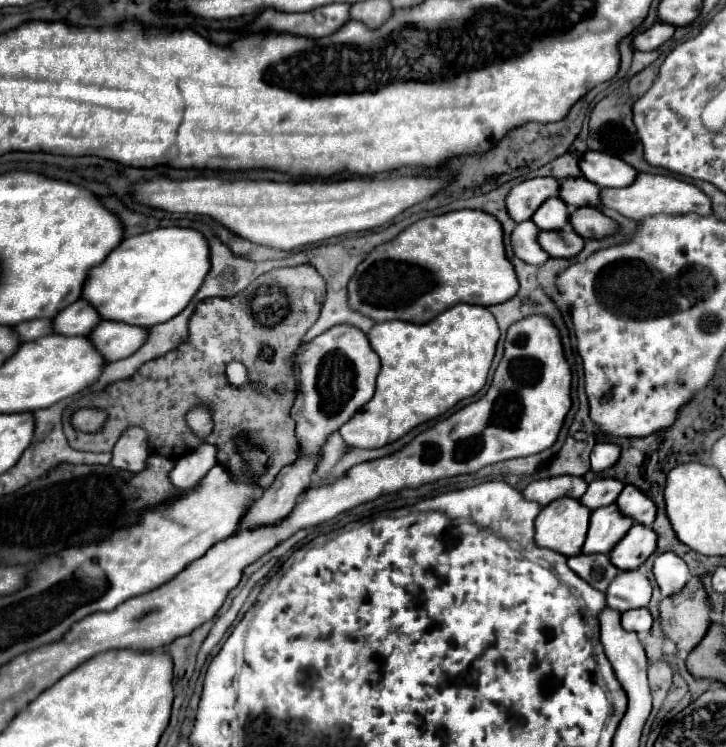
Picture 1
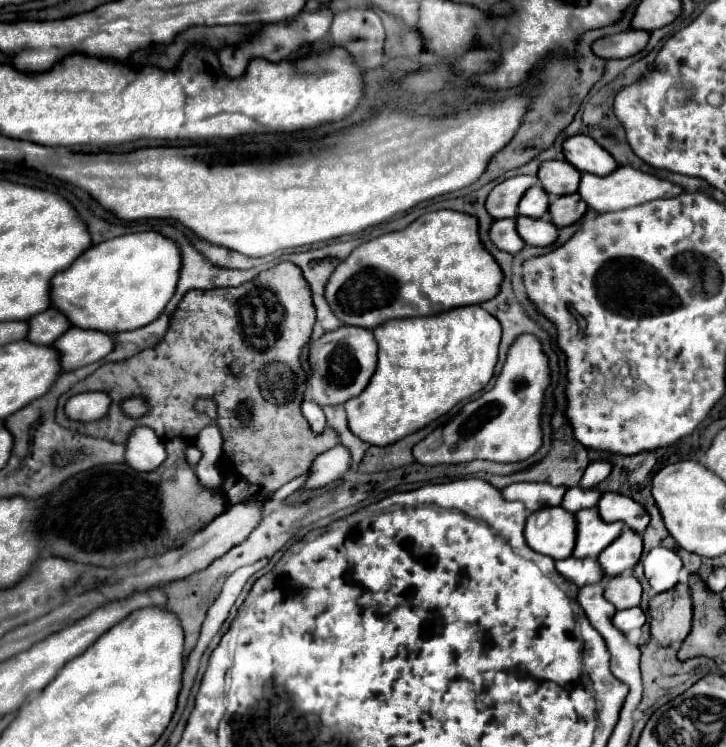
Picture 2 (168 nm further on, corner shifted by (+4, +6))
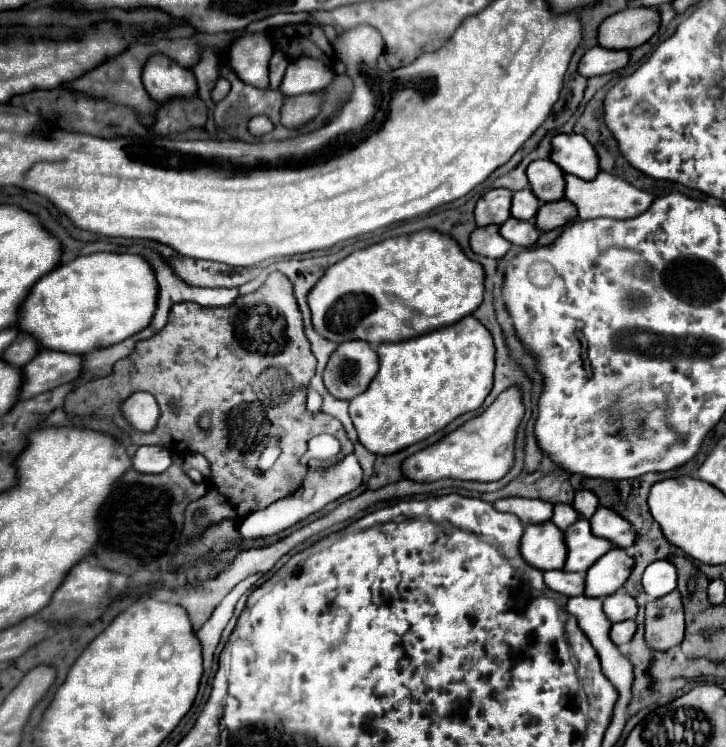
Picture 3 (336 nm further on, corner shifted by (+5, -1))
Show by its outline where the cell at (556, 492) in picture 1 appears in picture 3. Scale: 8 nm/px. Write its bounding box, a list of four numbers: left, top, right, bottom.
[493,498,553,524]

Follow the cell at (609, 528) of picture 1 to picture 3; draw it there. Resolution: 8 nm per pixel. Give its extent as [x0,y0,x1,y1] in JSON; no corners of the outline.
[563,520,611,572]

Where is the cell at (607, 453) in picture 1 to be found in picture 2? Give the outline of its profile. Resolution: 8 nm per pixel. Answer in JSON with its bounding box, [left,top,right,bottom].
[580,459,612,489]

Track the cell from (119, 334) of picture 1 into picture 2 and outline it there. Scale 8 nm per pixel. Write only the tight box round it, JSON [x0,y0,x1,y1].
[54,327,116,371]

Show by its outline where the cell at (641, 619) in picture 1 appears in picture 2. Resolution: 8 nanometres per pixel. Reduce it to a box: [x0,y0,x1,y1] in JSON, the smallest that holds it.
[614,607,646,633]

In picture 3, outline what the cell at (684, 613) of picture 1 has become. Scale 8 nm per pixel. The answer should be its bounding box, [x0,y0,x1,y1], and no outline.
[645,592,685,650]

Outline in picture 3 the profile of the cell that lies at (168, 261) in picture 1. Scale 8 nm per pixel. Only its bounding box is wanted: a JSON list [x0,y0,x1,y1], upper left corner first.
[17,252,157,356]

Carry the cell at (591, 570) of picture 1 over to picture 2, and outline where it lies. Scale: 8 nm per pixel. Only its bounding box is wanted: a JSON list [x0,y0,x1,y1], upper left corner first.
[556,557,604,587]

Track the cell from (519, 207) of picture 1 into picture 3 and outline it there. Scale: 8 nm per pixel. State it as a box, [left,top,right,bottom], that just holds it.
[475,188,511,226]

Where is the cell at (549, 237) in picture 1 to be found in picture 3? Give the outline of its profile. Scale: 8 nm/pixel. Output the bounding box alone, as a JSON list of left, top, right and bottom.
[499,218,539,246]

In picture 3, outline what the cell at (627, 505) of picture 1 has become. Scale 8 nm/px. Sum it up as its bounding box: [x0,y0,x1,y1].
[591,508,633,550]

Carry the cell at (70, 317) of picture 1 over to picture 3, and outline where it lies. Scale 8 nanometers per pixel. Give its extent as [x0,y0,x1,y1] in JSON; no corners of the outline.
[1,332,39,368]

